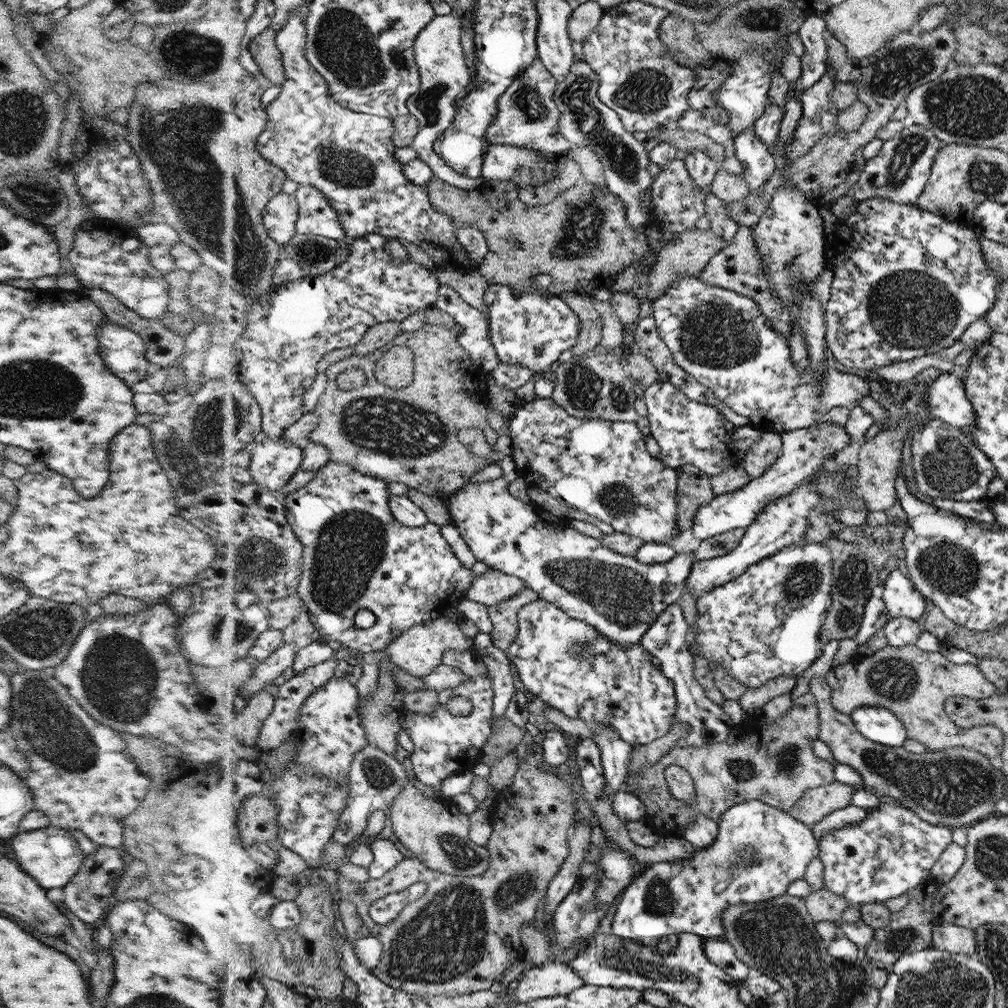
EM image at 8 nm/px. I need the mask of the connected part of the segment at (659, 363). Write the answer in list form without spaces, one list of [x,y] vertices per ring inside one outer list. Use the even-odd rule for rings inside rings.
[[[648,316],[642,319],[638,319],[635,323],[635,341],[639,346],[641,353],[650,359],[650,363],[654,366],[654,369],[658,372],[660,382],[668,382],[672,385],[676,385],[676,388],[682,390],[692,400],[700,401],[701,403],[712,405],[716,407],[723,415],[736,426],[749,424],[748,418],[745,416],[736,414],[729,406],[726,406],[713,392],[708,389],[707,386],[700,385],[688,372],[685,372],[680,366],[674,363],[673,354],[670,352],[668,345],[660,338],[655,323],[655,318]]]

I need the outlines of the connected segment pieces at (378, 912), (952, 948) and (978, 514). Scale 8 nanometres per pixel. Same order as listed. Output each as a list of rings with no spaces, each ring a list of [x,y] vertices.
[[[418,883],[402,892],[389,894],[371,906],[371,915],[378,924],[390,924],[402,914],[402,911],[411,902],[424,896],[428,890],[428,883]]]
[[[952,923],[935,924],[934,934],[931,935],[931,948],[934,951],[975,956],[977,946],[973,929]]]
[[[943,498],[933,499],[933,504],[936,509],[944,510],[944,512],[952,512],[958,516],[983,522],[988,527],[995,529],[1005,529],[1006,526],[1001,526],[996,517],[992,515],[992,509],[988,509],[988,505],[984,500],[978,501],[958,501]]]

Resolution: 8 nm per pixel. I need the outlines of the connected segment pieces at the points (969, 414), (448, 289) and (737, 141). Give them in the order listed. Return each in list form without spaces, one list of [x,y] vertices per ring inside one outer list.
[[[954,372],[934,373],[927,386],[928,414],[959,428],[975,426],[976,413]]]
[[[444,285],[436,307],[444,310],[463,326],[459,341],[471,353],[472,360],[484,371],[492,372],[499,360],[489,337],[487,316],[472,307],[453,286]]]
[[[748,127],[734,135],[735,155],[741,160],[744,172],[742,176],[748,183],[749,190],[757,193],[768,177],[778,168],[771,150],[760,140],[755,127]]]

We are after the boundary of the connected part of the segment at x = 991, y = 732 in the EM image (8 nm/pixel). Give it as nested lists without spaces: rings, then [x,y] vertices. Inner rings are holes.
[[[887,644],[873,655],[832,666],[825,677],[832,689],[832,708],[837,712],[850,715],[858,708],[880,706],[896,713],[907,729],[907,738],[924,745],[929,751],[968,749],[992,760],[1002,755],[1004,736],[996,726],[964,729],[947,714],[946,702],[953,696],[982,700],[995,694],[995,686],[984,677],[978,665],[958,665],[948,661],[940,652],[926,652],[915,644],[900,648]]]

